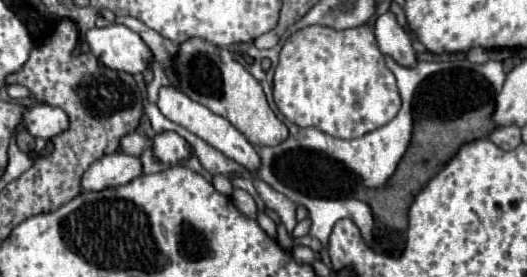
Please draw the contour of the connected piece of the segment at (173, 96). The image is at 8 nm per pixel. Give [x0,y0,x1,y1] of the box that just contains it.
[157,85,261,173]

